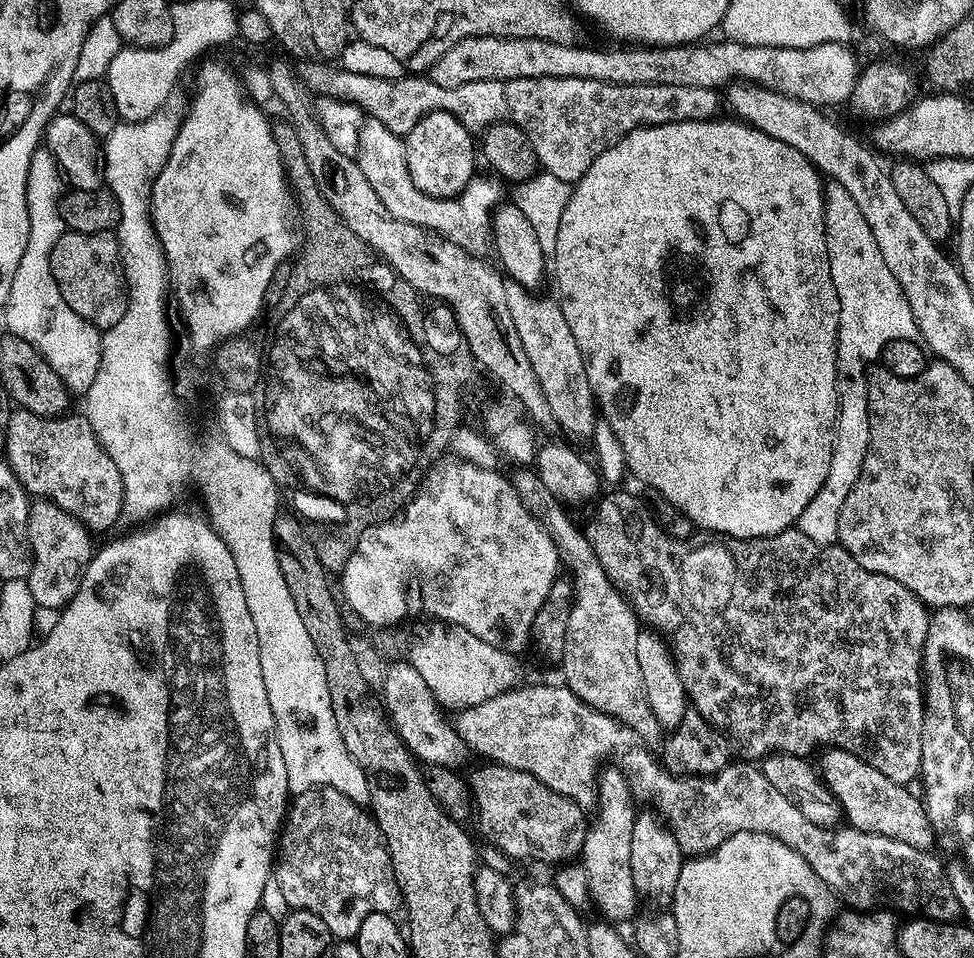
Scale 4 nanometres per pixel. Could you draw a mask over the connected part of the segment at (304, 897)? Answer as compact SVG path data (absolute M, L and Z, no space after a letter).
M311 788L310 790L306 790L305 792L295 793L294 799L291 801L290 807L286 812L286 819L282 825L282 831L278 837L278 851L274 857L274 879L276 885L278 886L278 890L282 890L282 898L286 898L286 902L288 903L289 909L295 910L301 908L302 910L306 910L310 914L318 914L318 918L322 918L322 922L326 922L326 926L332 931L333 937L337 941L340 942L348 942L356 937L358 934L358 930L362 926L362 922L365 918L371 914L372 912L386 912L389 914L395 913L395 908L398 909L402 904L402 893L400 891L400 881L396 879L396 874L392 870L392 859L390 858L390 854L388 853L388 848L384 845L384 836L380 833L380 827L376 825L376 821L373 820L371 811L365 810L361 805L355 804L349 796L343 796L338 790L334 790L333 788Z

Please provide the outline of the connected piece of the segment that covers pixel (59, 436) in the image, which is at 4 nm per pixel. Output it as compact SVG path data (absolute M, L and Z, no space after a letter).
M17 407L8 419L2 448L8 455L6 462L28 493L54 501L93 533L104 532L115 526L124 510L122 474L98 442L88 417L72 415L39 416Z

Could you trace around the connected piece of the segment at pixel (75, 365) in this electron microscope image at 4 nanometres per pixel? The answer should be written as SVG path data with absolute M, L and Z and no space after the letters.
M33 162L28 171L26 202L30 214L30 238L26 238L26 251L22 254L22 262L18 262L14 282L10 282L10 298L2 309L2 316L8 323L7 331L30 342L30 346L34 346L34 350L38 350L38 354L50 362L54 374L62 378L69 393L86 394L94 383L94 374L98 374L102 332L89 320L70 310L70 302L62 298L62 290L50 270L54 242L58 242L66 230L61 212L66 180L61 175L59 164L47 163Z

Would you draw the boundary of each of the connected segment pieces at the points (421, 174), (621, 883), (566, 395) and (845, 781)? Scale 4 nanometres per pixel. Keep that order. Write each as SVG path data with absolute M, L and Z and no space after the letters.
M431 112L426 114L403 137L404 149L406 150L406 166L410 170L410 178L414 178L414 186L422 190L422 194L450 200L459 196L460 192L474 179L478 164L478 148L472 145L473 133L469 132L454 114L445 112Z
M616 768L610 770L605 776L603 773L598 780L600 813L596 816L596 824L594 820L584 839L582 867L587 880L587 895L591 902L593 900L596 903L596 908L605 916L601 916L605 921L620 926L623 920L631 921L637 915L635 912L638 897L634 874L630 874L630 834L634 830L638 808L632 805L634 794L623 772Z
M508 282L504 289L506 306L510 306L510 318L514 318L514 330L518 330L518 338L522 338L522 350L526 350L526 358L530 358L530 364L534 366L553 421L557 425L560 423L574 436L591 437L596 428L598 409L586 378L586 366L578 350L578 342L574 342L574 334L570 334L570 326L566 326L566 314L562 314L555 299L539 300L535 291L521 284Z
M829 748L818 760L818 768L822 779L839 801L843 815L851 827L863 832L873 832L886 838L894 838L898 842L906 842L906 846L935 849L936 832L932 829L933 817L929 816L927 807L919 795L911 791L911 787L895 784L882 770L867 764L862 758L850 754L844 748Z

